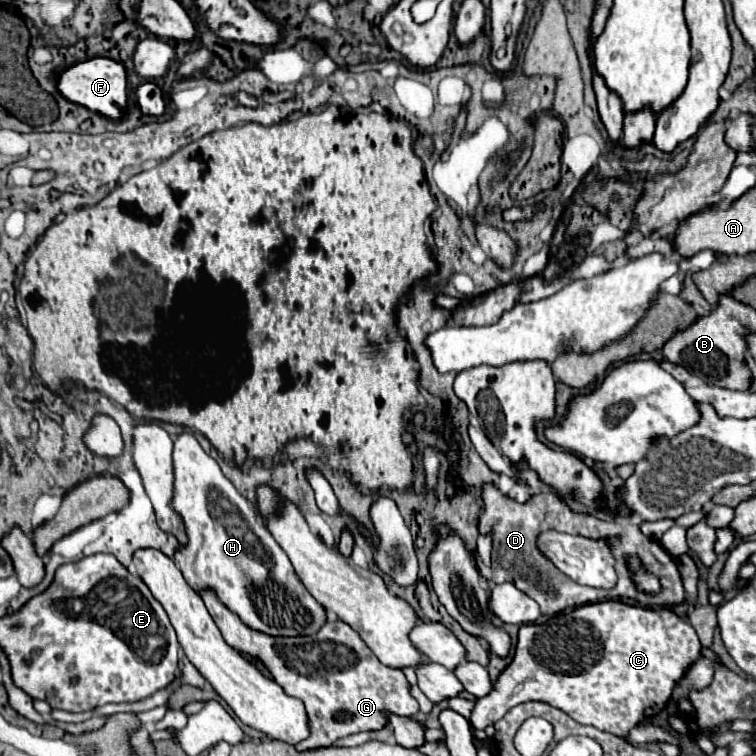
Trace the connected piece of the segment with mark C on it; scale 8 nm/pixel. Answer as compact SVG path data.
M618 600L578 606L572 612L548 618L544 624L524 624L518 634L516 656L512 664L494 682L494 692L476 700L468 718L470 728L484 730L496 724L512 706L524 702L544 702L574 718L578 724L594 726L602 732L628 740L628 732L642 720L656 716L670 702L674 686L700 658L700 640L688 620L678 618L668 608L640 608Z

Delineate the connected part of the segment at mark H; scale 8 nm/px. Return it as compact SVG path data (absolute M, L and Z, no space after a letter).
M180 434L174 442L174 500L172 508L182 516L188 544L178 548L174 562L180 568L184 580L194 588L212 588L220 602L236 612L240 620L264 634L290 634L290 636L310 636L326 624L326 610L306 592L304 584L298 580L288 556L278 546L278 542L268 532L266 524L260 524L250 502L234 488L234 484L222 474L214 458L210 458L192 434Z

